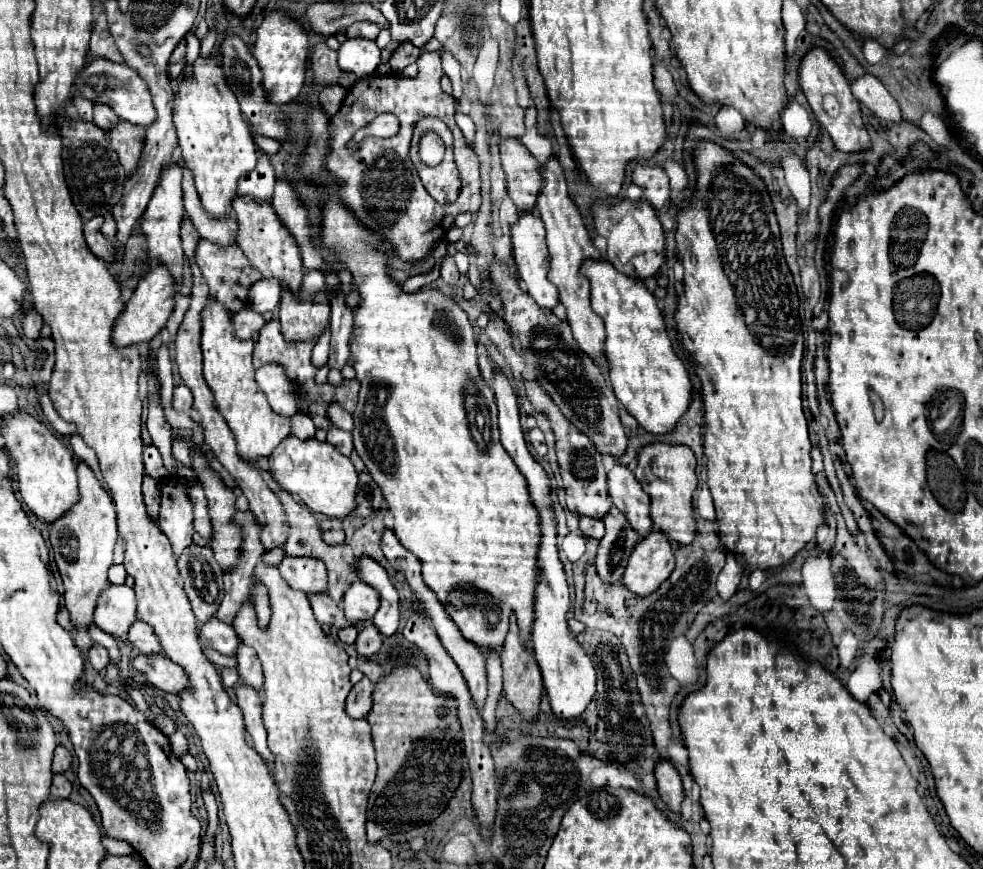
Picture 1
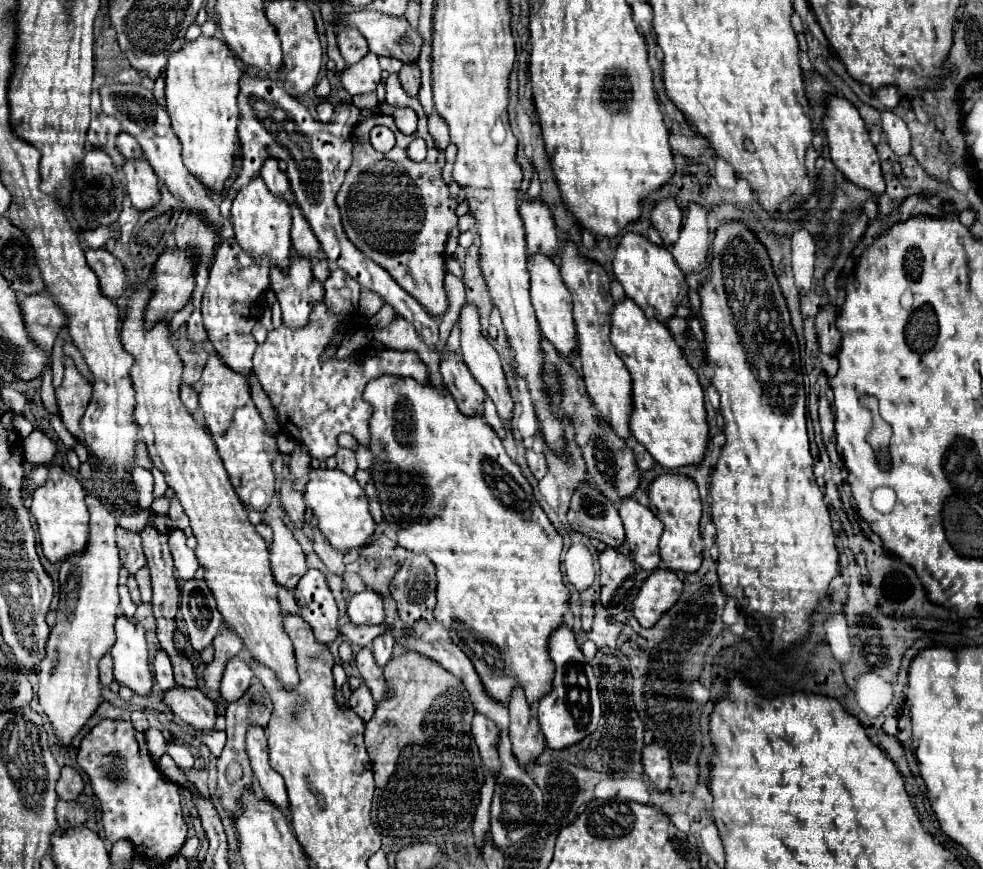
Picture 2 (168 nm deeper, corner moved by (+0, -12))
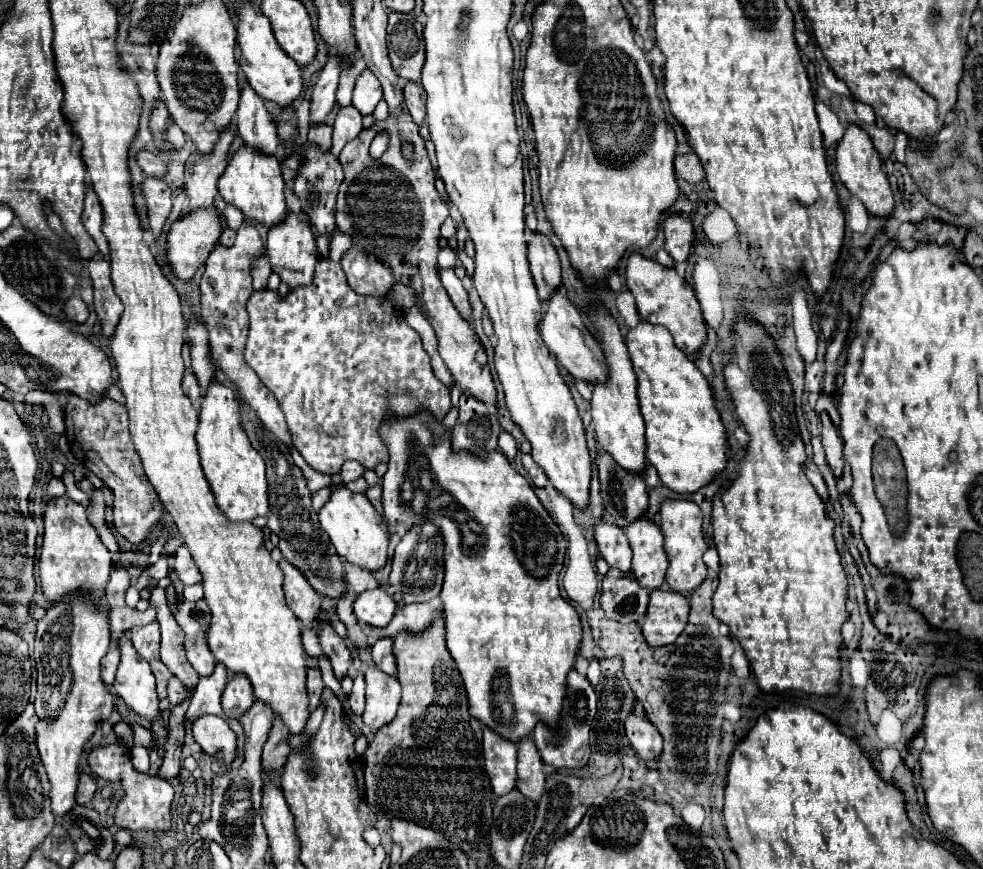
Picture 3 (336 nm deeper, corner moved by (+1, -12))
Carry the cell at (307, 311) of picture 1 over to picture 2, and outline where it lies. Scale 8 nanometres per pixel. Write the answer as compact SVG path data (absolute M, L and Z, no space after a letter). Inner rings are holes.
M291 254L291 266L281 270L271 266L271 290L283 310L283 324L289 328L303 328L307 324L313 304L323 300L325 290L311 272L311 260Z

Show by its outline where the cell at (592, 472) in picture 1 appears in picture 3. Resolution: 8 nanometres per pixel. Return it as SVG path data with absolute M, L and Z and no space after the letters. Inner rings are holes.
M602 518L594 524L594 536L596 536L598 552L608 562L608 566L618 568L622 572L628 572L632 550L630 550L630 544L628 544L624 530Z

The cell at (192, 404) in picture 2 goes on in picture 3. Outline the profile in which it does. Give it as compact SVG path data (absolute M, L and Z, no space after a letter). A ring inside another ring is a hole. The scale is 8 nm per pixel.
M188 372L186 376L184 376L184 380L182 380L182 390L184 390L184 394L192 400L192 402L198 402L200 400L200 384L198 384L198 380L196 380L196 376L192 374L192 372Z

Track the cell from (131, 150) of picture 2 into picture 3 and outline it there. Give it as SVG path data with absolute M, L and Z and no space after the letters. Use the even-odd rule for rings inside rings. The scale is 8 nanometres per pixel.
M140 150L136 156L138 166L144 170L148 176L162 176L166 172L166 160L160 154L152 154L148 150Z

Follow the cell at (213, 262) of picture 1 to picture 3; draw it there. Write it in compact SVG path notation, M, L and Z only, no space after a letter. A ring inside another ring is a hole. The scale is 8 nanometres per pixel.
M246 222L238 228L238 236L236 236L234 246L218 244L212 250L212 254L208 256L206 270L204 270L204 276L200 280L200 292L202 292L200 314L202 314L202 320L204 320L206 330L208 330L210 352L214 356L214 360L218 360L218 368L236 386L240 398L246 404L250 404L250 408L262 420L264 428L268 428L286 446L292 446L292 436L286 428L284 414L278 408L274 394L258 380L256 372L244 360L244 348L246 348L246 336L248 336L246 300L252 294L252 262L262 258L262 256L264 256L264 240L262 240L260 232Z

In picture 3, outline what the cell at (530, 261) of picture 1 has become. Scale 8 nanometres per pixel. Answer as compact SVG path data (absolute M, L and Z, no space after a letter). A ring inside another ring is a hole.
M556 288L550 298L544 302L544 316L538 322L538 332L548 346L548 350L556 356L556 360L576 378L576 380L606 380L606 360L604 354L596 342L596 338L590 334L586 322L582 320L576 306L566 298L566 292L562 288Z

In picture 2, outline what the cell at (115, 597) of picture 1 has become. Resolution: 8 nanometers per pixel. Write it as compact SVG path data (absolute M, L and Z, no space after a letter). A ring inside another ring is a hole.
M119 616L115 622L117 642L111 648L115 662L115 680L121 686L131 688L139 696L151 694L153 676L149 670L149 654L145 634L127 616Z

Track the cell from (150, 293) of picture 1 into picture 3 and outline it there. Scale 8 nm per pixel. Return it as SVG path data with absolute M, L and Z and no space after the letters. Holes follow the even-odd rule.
M198 210L176 220L166 238L166 260L178 280L192 280L196 270L206 262L208 254L218 244L222 232L222 216L216 210Z

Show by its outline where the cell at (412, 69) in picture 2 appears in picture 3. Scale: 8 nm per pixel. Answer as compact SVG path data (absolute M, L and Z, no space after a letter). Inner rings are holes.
M406 82L402 94L404 94L406 108L410 110L414 122L420 126L424 122L424 118L426 118L426 108L424 108L426 92L422 92L422 86L418 82Z

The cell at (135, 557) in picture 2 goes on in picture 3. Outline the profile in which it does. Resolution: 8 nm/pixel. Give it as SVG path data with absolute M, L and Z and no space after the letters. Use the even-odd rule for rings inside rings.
M150 592L150 606L156 608L156 620L162 630L162 648L160 648L162 662L168 666L168 670L174 676L178 676L184 682L186 688L196 688L200 676L192 670L192 666L184 656L184 648L182 648L184 634L180 632L180 626L176 624L166 604L164 592Z

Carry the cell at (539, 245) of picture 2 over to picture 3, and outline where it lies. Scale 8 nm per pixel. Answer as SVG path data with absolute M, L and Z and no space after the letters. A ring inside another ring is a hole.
M534 232L528 244L528 262L538 288L538 296L546 300L554 288L562 284L560 280L560 260L546 234Z

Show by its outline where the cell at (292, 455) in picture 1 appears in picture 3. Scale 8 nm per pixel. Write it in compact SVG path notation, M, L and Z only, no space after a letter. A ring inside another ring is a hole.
M330 484L328 488L330 488L330 498L318 512L318 518L322 530L328 534L336 552L360 568L368 568L368 570L382 568L388 560L386 554L388 526L382 514L376 512L376 508L370 504L366 494L356 494L346 484Z

